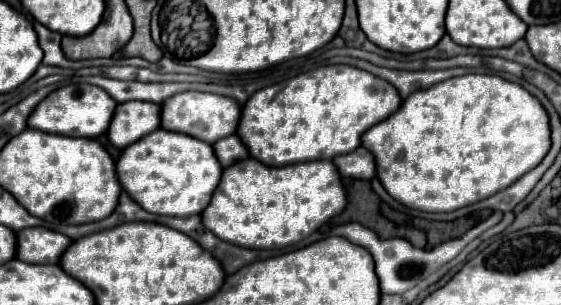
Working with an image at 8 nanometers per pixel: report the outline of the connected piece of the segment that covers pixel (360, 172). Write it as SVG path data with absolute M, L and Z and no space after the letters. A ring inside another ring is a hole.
M356 148L356 152L336 156L334 166L340 176L350 176L358 180L372 180L376 176L376 166L374 166L374 156L364 148Z

